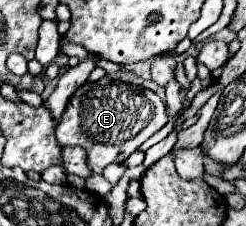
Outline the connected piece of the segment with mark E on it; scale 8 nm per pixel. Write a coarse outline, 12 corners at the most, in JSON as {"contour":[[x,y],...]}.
{"contour":[[102,77],[56,127],[92,173],[126,161],[166,123],[154,91]]}

